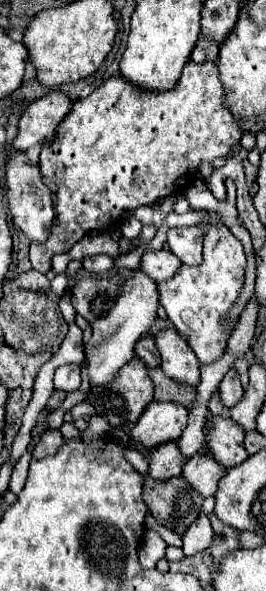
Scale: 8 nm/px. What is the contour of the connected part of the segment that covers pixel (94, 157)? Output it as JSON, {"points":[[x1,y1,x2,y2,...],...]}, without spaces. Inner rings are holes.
{"points":[[187,63,175,89,155,93,141,91,121,75,107,79,89,97,75,101,73,109,59,123,53,143,49,145,49,161,45,163,45,149,39,157,39,167,45,185,55,195,55,223,53,233,45,245,31,245,29,261,39,273,51,269,51,257,55,253,67,253,83,235,99,233,107,227,121,223,123,213,141,205,153,205,171,193,185,191,189,183,199,177,199,163,225,157,239,141,241,129,233,115,223,107,223,85,219,81,219,69,215,63]]}

